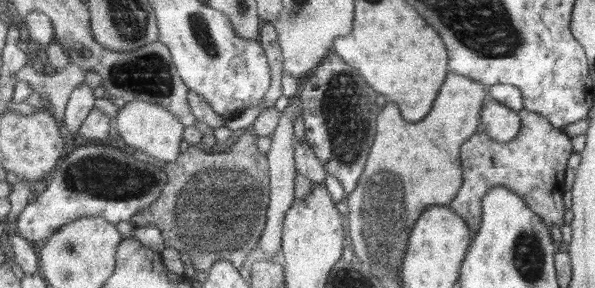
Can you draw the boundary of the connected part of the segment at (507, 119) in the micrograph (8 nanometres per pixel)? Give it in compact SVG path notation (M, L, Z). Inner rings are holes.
M489 97L482 104L480 120L486 128L486 135L500 143L515 140L522 128L522 122L515 110Z

